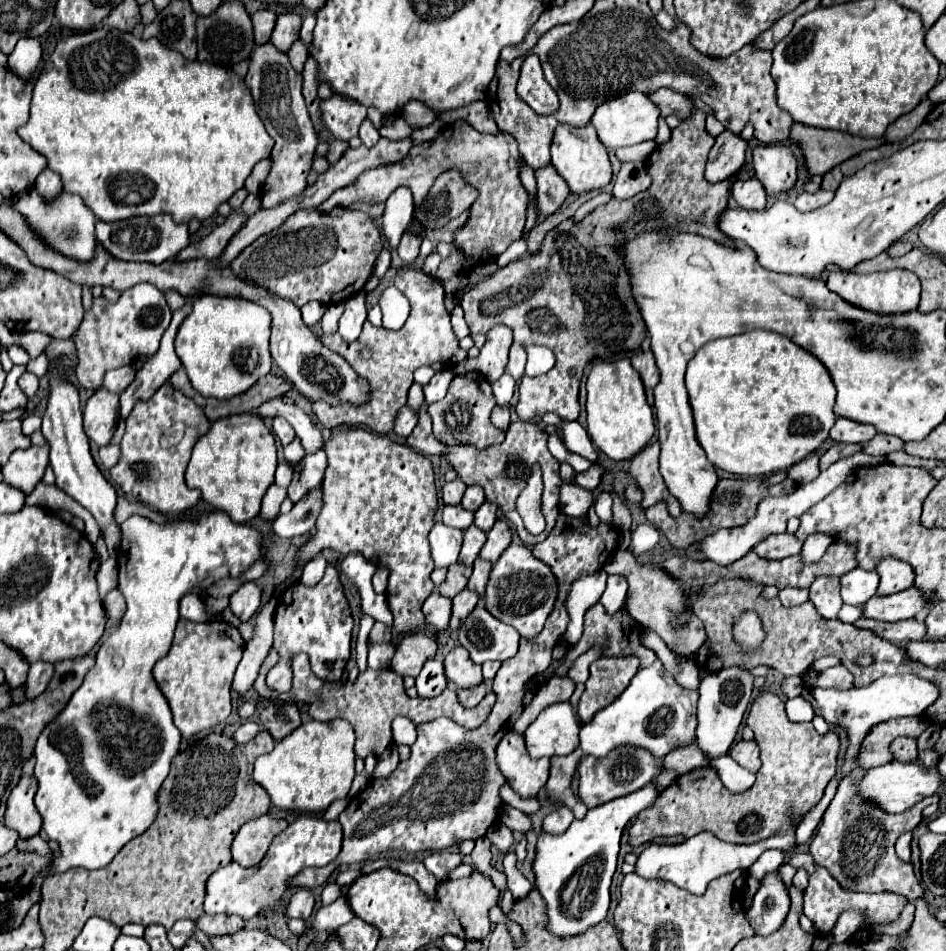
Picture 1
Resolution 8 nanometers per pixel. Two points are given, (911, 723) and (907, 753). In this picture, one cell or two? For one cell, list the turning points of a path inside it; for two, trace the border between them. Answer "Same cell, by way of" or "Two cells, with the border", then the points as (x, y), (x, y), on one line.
Two cells, with the border (894, 760), (889, 745), (891, 745), (893, 739), (904, 737)

